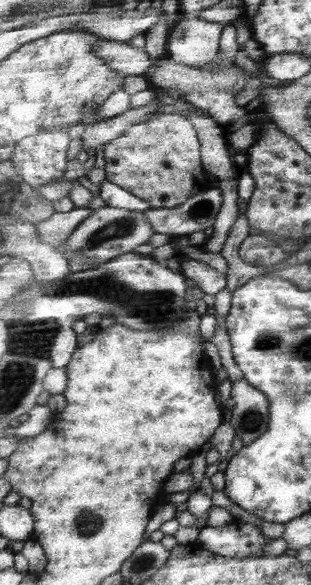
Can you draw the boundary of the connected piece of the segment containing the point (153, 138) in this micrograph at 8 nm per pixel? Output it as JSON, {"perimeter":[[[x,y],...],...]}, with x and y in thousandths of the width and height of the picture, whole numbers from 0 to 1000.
{"perimeter":[[[511,193],[421,219],[399,234],[334,248],[338,306],[363,309],[363,313],[476,344],[492,357],[559,356],[601,347],[608,340],[640,330],[688,321],[682,306],[669,301],[669,292],[656,284],[650,255],[643,226],[633,224],[630,214],[611,202],[585,193]]]}

